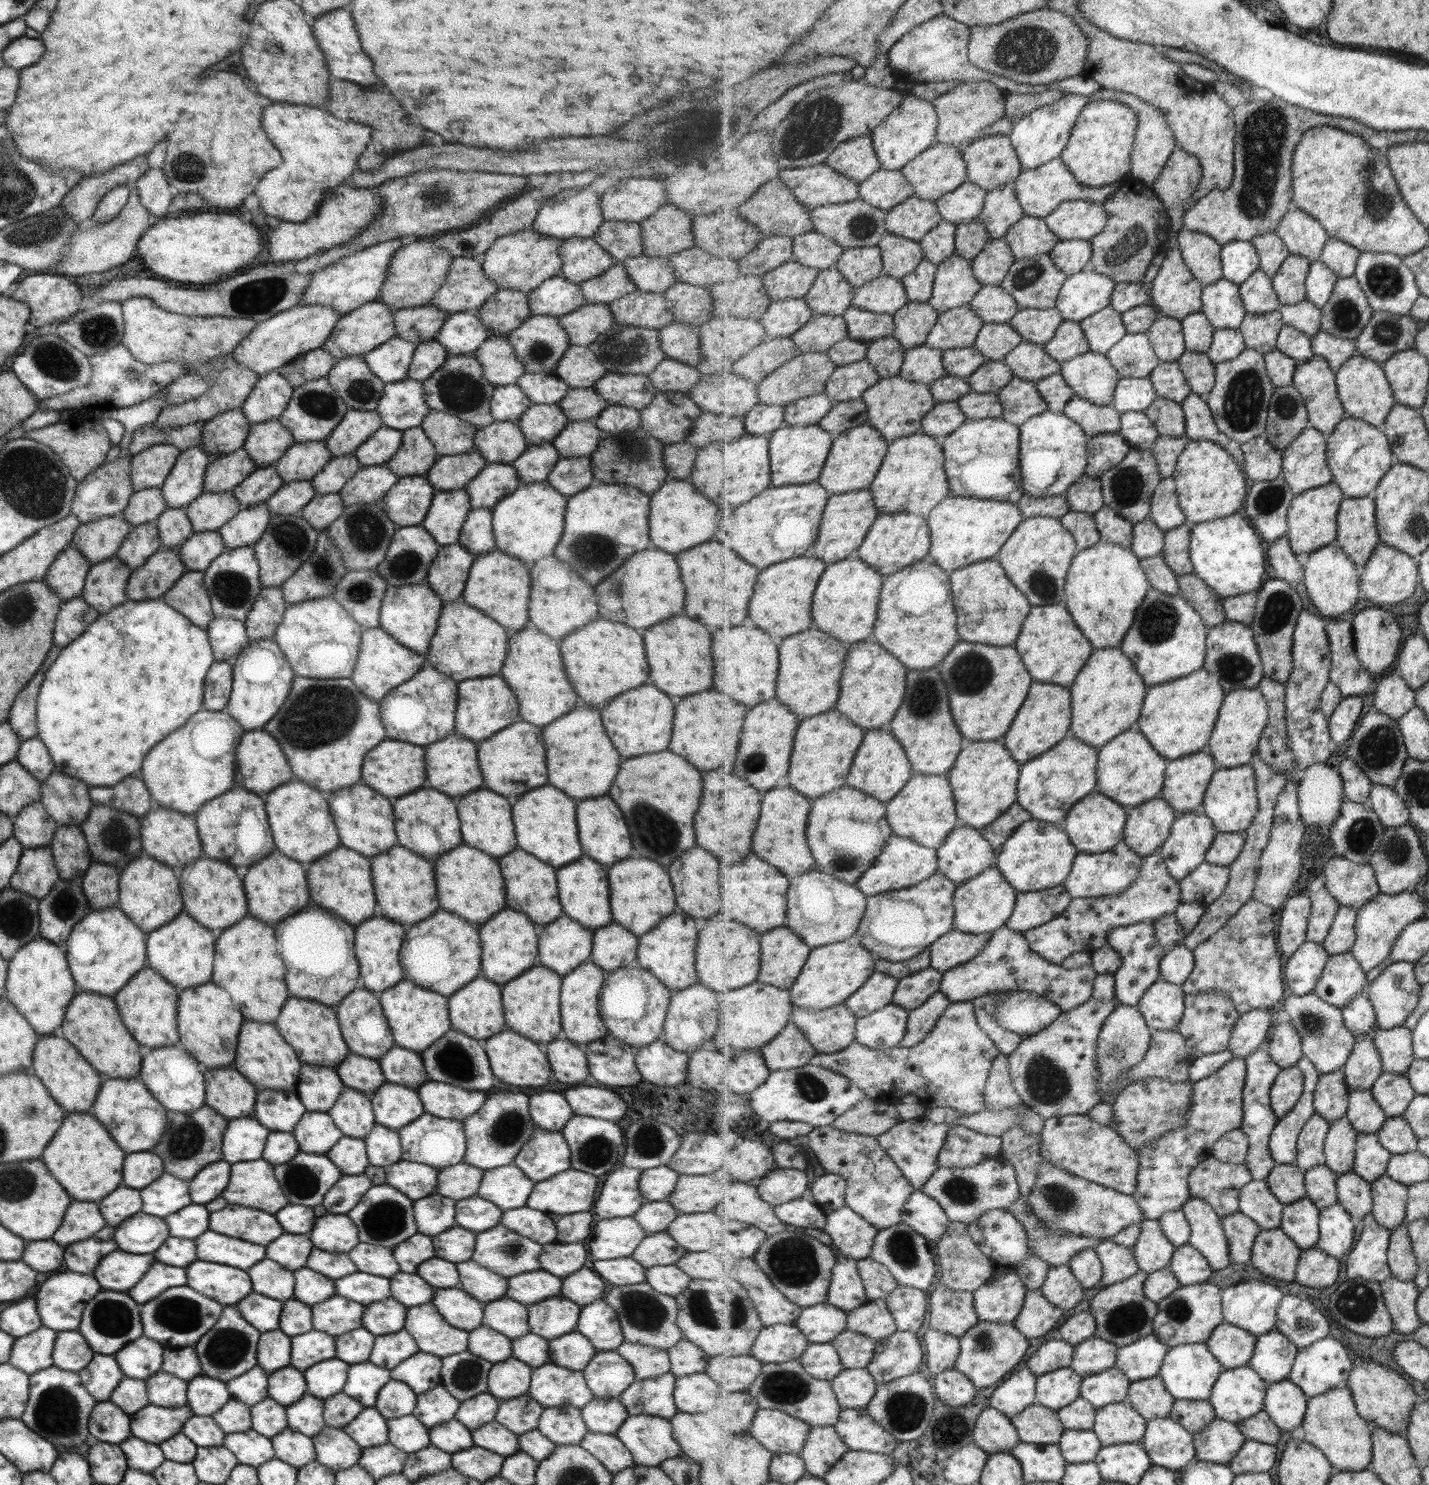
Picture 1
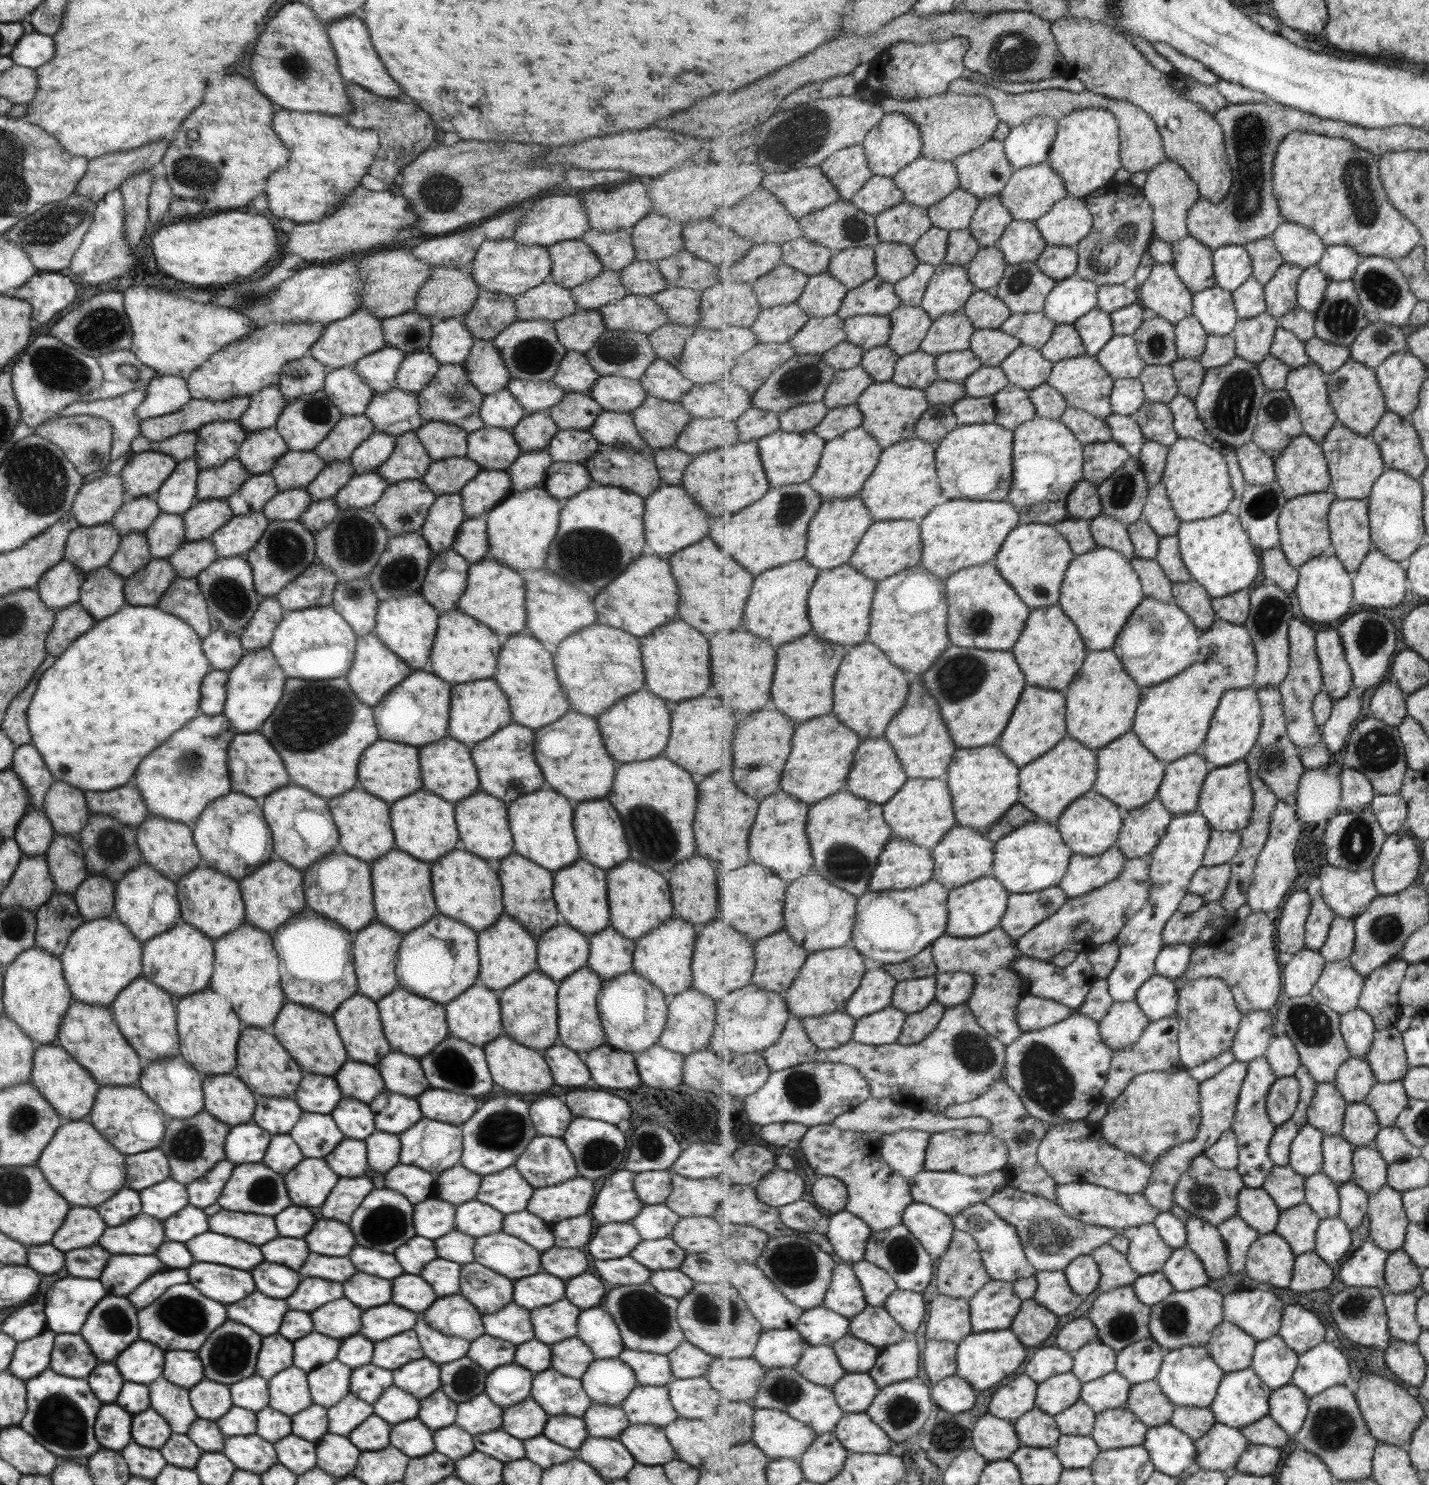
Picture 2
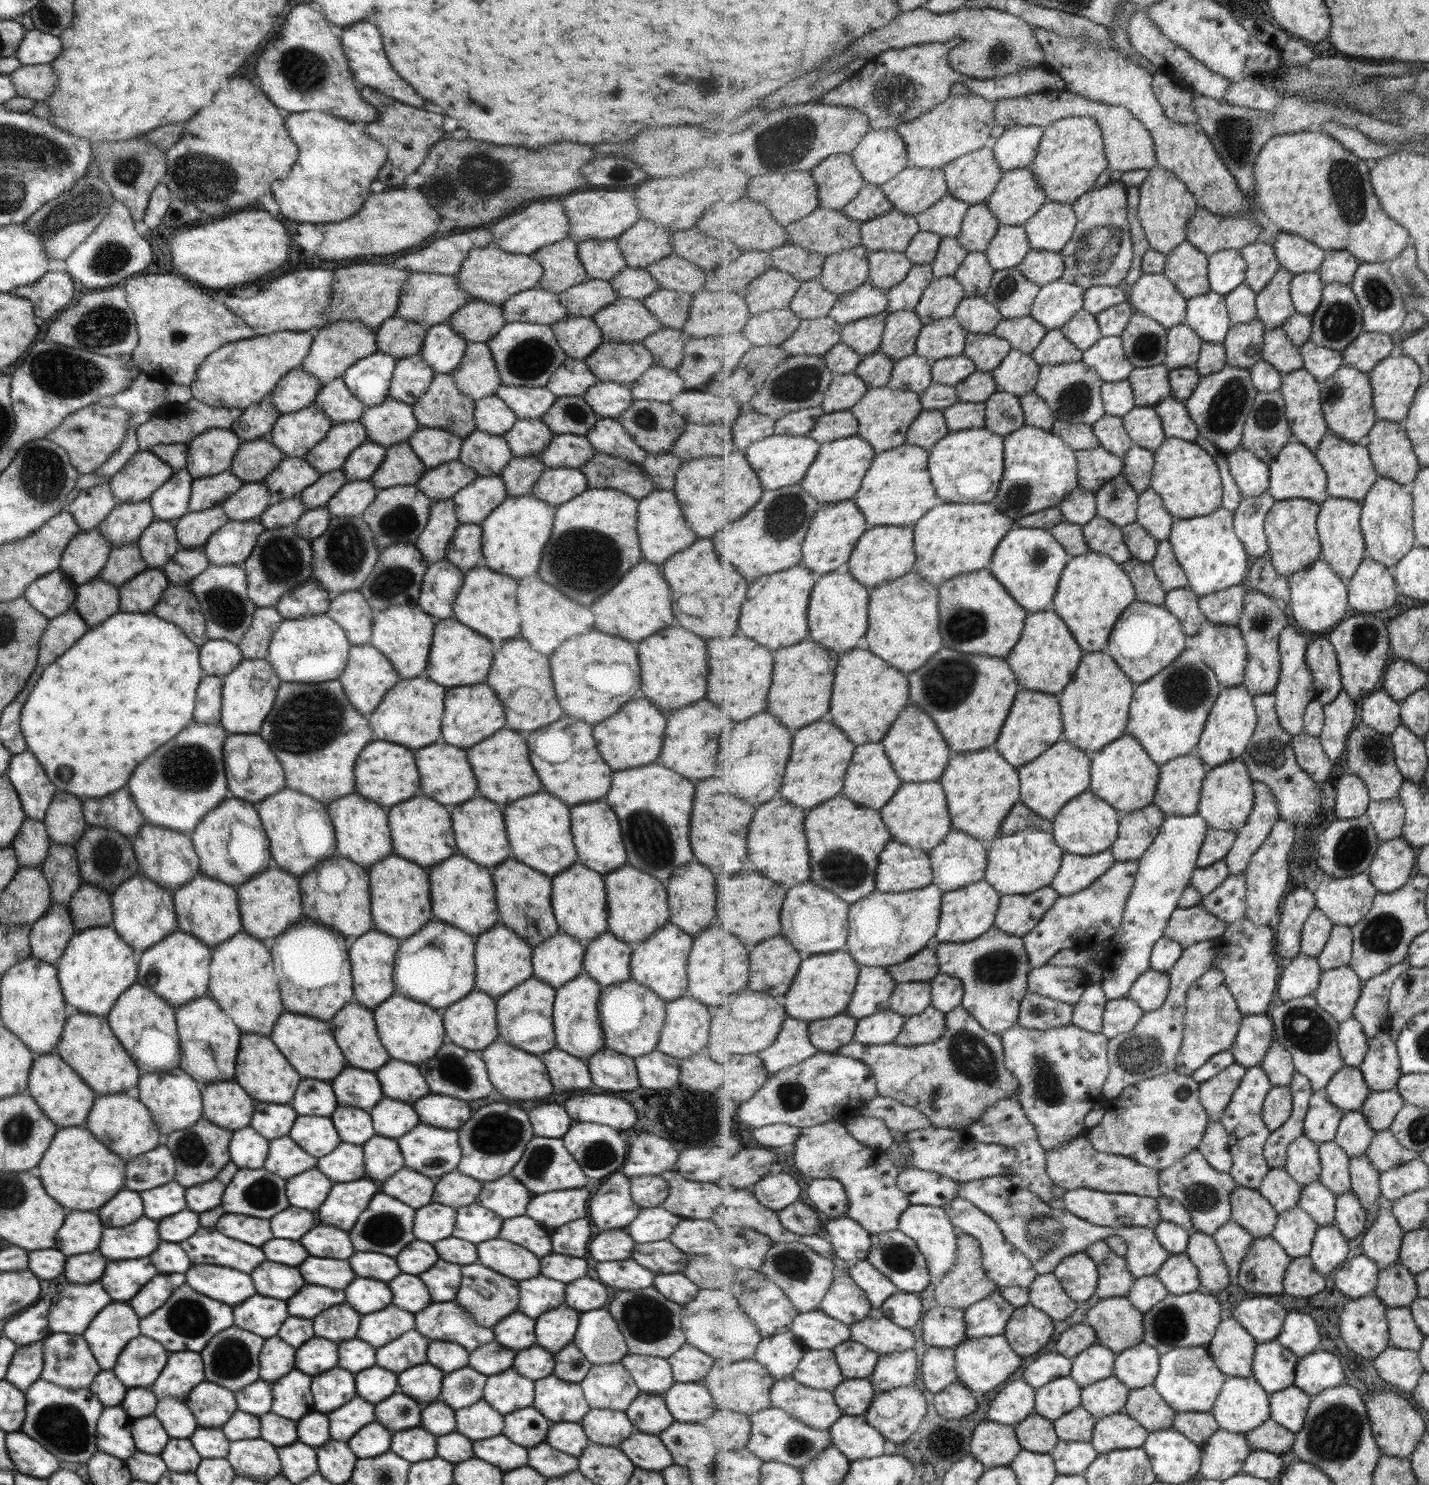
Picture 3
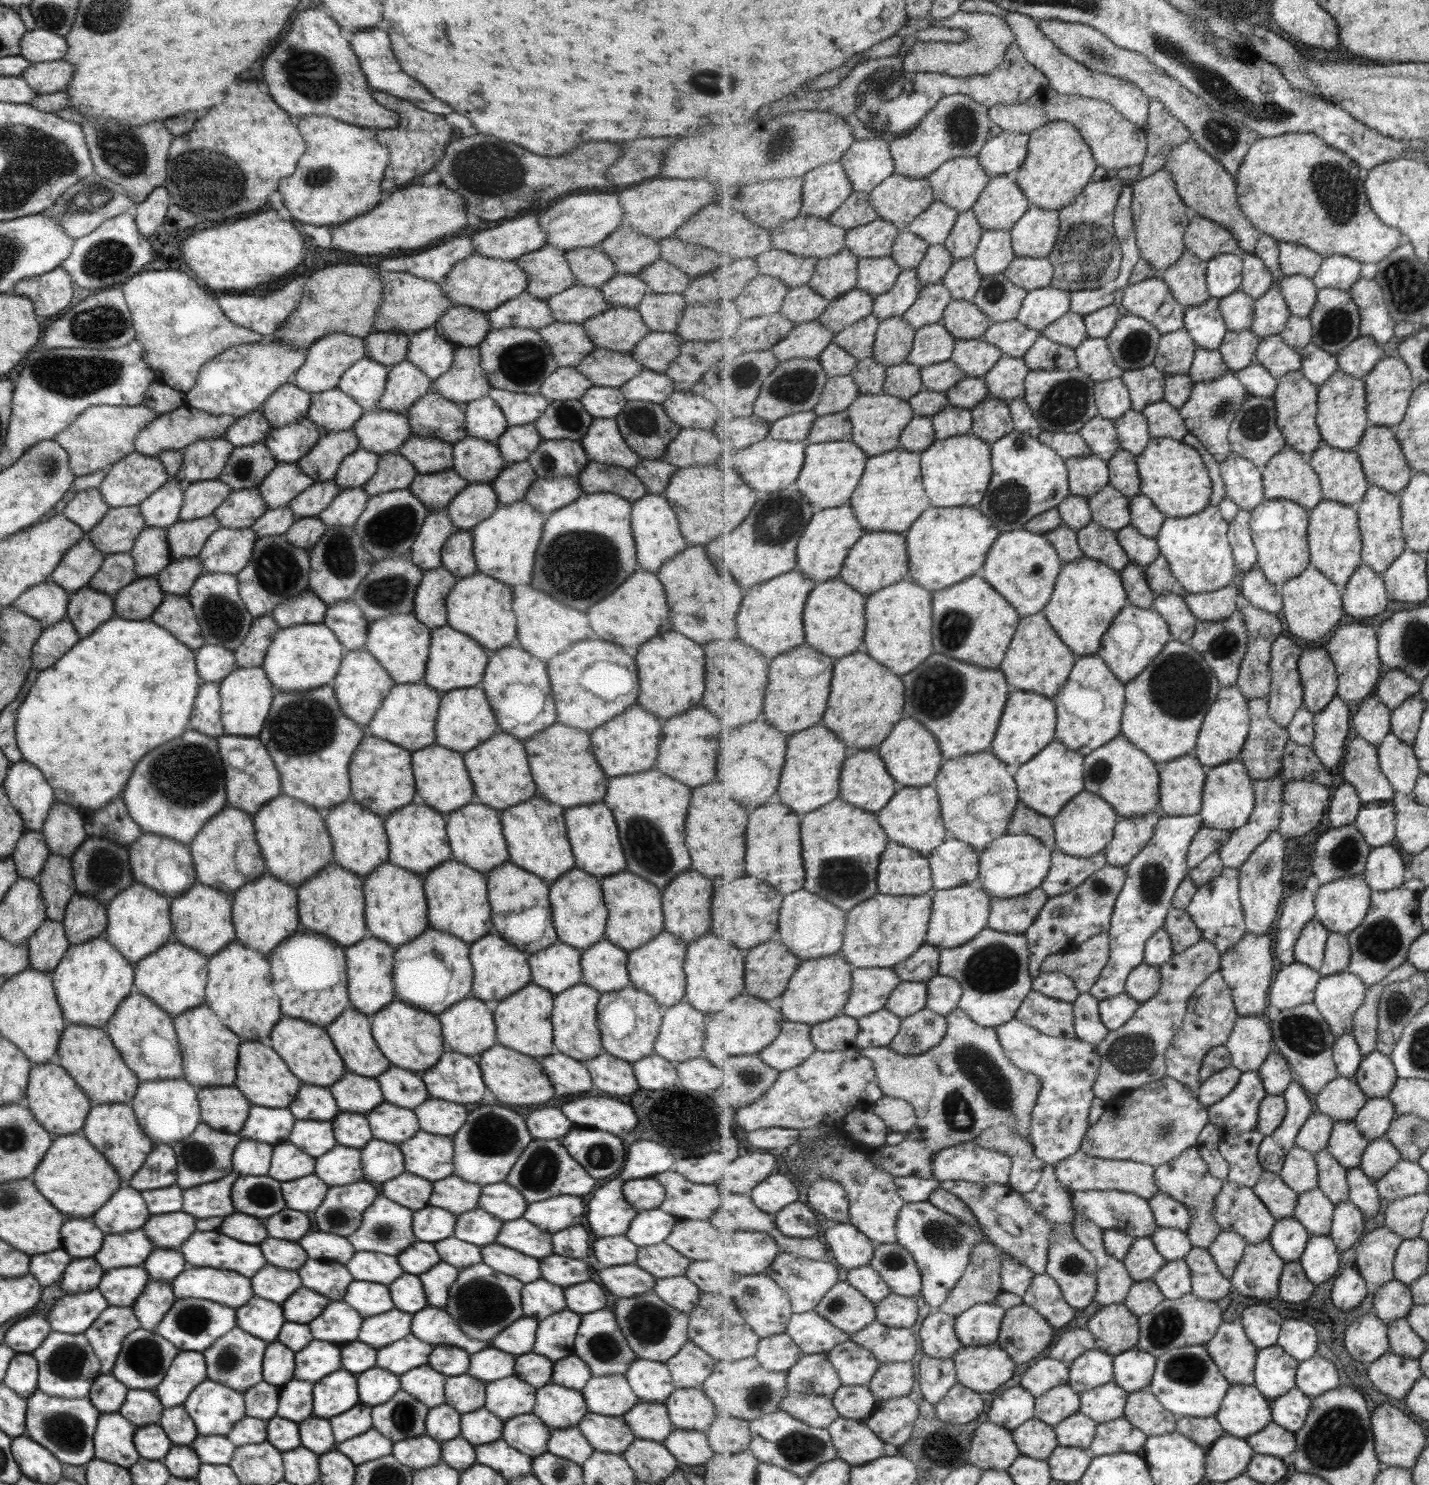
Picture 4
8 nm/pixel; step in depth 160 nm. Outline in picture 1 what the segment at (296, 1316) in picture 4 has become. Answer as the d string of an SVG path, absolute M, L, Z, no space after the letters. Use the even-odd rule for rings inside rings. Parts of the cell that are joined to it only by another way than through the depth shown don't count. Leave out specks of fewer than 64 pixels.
M301 1268L295 1270L293 1276L295 1276L293 1299L309 1307L331 1298L334 1294L333 1282L313 1270Z

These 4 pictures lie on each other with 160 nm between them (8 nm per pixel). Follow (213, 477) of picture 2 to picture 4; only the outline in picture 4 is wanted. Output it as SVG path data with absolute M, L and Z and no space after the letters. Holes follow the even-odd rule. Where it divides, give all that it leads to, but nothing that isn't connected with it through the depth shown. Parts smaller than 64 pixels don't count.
M218 479L195 481L185 484L183 489L178 520L195 520L209 516L231 492L230 488Z

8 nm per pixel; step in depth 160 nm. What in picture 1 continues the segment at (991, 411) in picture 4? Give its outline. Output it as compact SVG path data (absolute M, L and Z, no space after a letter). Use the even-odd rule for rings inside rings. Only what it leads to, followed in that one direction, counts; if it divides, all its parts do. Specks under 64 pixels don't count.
M1014 377L1010 384L997 392L1004 410L1003 419L1021 426L1048 410L1047 401L1039 392L1037 383Z

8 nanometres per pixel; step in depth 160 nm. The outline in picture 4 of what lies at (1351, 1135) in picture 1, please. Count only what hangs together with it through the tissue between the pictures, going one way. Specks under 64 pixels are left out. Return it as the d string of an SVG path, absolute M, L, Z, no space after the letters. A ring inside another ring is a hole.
M1327 1148L1316 1154L1319 1172L1318 1188L1325 1192L1336 1206L1350 1199L1348 1169Z

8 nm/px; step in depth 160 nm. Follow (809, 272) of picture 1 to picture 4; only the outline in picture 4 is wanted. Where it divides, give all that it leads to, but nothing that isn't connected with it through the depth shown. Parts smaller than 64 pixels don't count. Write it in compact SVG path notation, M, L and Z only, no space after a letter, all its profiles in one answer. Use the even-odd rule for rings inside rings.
M759 274L733 301L745 319L775 314L780 312L791 288L780 278Z

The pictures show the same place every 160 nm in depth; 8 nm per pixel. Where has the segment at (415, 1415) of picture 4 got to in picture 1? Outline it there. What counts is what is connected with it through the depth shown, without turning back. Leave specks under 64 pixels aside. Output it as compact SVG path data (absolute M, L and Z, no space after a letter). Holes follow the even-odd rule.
M391 1378L379 1389L373 1407L383 1418L399 1418L412 1414L415 1401L416 1394L404 1382Z

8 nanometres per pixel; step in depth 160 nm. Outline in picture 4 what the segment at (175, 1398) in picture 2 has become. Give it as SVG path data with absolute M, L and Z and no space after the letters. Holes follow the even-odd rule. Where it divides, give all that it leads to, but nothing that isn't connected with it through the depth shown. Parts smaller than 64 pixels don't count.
M182 1405L162 1409L158 1425L172 1444L190 1445L197 1435L194 1422Z

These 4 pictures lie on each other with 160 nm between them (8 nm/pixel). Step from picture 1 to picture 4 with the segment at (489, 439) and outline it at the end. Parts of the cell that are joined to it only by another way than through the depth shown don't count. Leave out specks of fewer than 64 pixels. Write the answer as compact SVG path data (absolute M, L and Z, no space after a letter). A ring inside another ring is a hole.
M472 436L452 444L452 470L467 485L489 485L505 467L494 442L487 442Z

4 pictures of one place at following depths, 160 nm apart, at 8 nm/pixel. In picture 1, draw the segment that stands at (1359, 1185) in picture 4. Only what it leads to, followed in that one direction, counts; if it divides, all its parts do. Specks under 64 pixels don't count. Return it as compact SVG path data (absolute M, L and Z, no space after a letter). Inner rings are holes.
M1377 1133L1359 1134L1357 1147L1354 1171L1371 1183L1383 1177L1394 1154L1379 1142Z

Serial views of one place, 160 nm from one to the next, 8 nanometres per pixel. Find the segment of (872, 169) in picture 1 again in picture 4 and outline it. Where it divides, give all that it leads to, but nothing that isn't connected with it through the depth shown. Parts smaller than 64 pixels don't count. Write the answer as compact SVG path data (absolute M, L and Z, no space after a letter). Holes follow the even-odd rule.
M841 162L819 166L804 176L801 215L828 219L853 194L854 188Z

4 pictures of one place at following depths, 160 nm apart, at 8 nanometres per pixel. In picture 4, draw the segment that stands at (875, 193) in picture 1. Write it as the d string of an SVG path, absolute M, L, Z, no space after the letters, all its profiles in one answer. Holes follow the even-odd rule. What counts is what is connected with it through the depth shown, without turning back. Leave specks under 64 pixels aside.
M855 192L837 209L828 221L849 230L879 219L869 192Z

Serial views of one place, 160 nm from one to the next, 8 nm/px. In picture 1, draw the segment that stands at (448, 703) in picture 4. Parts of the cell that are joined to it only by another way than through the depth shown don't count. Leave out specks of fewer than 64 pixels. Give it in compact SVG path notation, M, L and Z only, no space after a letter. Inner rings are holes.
M500 675L471 678L457 683L457 706L455 708L455 730L469 740L489 738L493 732L517 722L517 704L513 693Z

